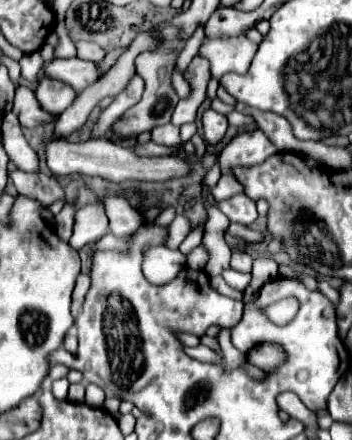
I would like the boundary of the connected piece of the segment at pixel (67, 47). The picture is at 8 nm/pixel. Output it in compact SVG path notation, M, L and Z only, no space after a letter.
M59 21L57 27L55 27L55 33L59 37L59 43L55 45L55 57L73 57L75 55L75 45L69 37L69 31L61 29L61 27L65 27L65 21Z

